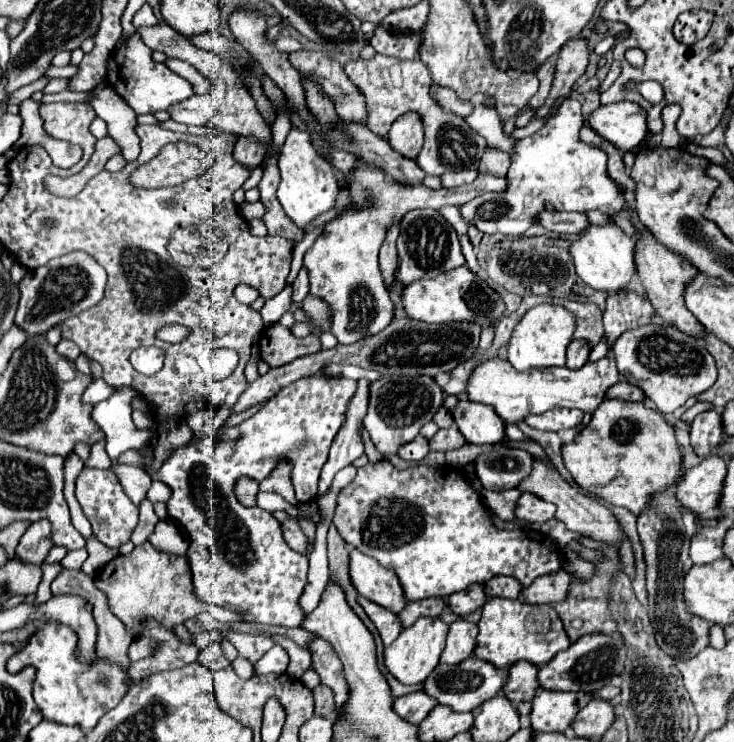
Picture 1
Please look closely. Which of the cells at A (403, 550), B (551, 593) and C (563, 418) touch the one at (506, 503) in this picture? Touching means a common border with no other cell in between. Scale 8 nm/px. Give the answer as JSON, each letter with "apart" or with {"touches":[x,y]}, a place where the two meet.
{"A":{"touches":[483,504]},"B":"apart","C":"apart"}

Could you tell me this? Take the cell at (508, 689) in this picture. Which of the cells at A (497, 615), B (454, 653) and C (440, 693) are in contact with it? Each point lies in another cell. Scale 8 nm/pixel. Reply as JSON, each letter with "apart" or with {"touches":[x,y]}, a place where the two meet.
{"A":{"touches":[523,660]},"B":"apart","C":{"touches":[505,682]}}

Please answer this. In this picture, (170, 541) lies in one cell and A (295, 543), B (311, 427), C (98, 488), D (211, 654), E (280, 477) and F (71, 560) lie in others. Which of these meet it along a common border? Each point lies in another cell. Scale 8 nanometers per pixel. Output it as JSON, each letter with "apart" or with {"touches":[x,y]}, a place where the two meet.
{"A":"apart","B":{"touches":[184,532]},"C":"apart","D":"apart","E":"apart","F":"apart"}

